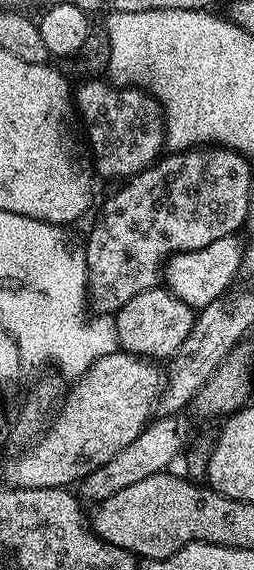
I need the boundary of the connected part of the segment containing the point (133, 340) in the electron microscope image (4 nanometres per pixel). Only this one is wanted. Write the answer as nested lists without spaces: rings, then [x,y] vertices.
[[[159,286],[136,294],[136,298],[128,301],[123,308],[117,309],[114,325],[118,330],[119,345],[121,345],[125,351],[132,352],[135,356],[144,356],[162,362],[165,356],[170,358],[177,354],[180,346],[192,335],[195,321],[196,312],[194,308],[187,304],[181,296],[175,295],[173,291]]]

